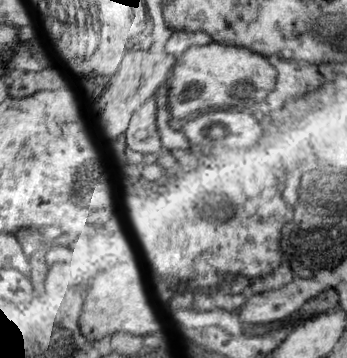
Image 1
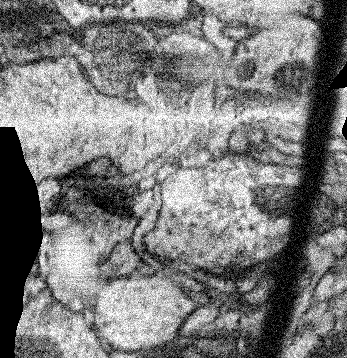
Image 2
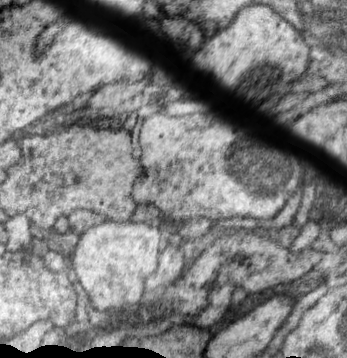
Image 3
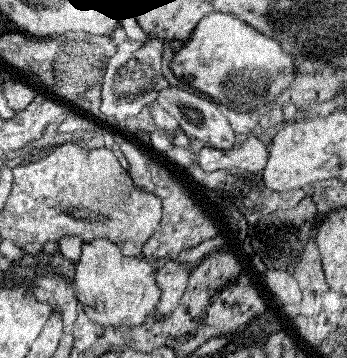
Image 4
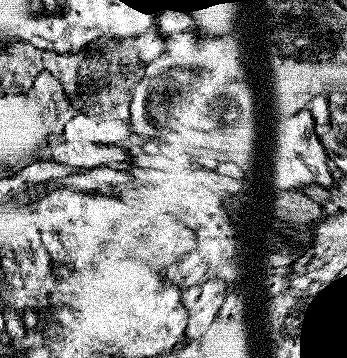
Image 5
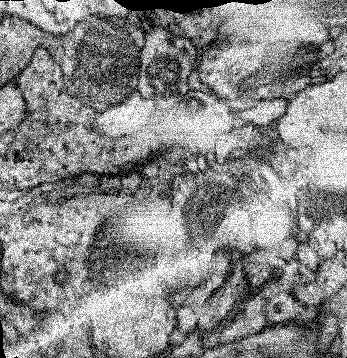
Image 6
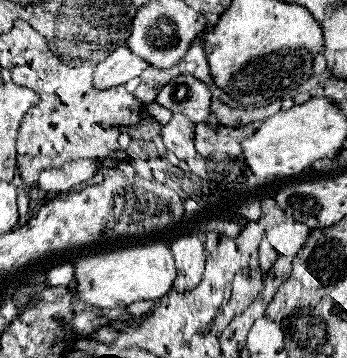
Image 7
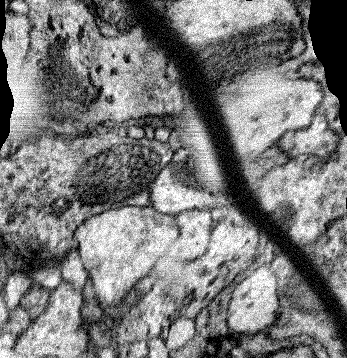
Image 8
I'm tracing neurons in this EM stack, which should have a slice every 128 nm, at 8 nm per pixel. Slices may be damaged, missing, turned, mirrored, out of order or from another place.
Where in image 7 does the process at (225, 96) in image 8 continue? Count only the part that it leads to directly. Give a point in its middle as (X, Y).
(231, 117)

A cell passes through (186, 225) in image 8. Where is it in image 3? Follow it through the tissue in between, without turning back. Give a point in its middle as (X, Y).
(171, 265)

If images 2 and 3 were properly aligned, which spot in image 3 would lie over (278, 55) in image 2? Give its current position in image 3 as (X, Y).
(242, 60)

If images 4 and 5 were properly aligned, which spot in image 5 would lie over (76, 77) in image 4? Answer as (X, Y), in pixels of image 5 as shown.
(98, 98)

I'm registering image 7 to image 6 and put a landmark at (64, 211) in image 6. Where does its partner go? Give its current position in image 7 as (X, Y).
(78, 213)

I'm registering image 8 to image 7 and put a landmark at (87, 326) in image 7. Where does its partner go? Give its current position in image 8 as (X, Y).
(89, 329)

